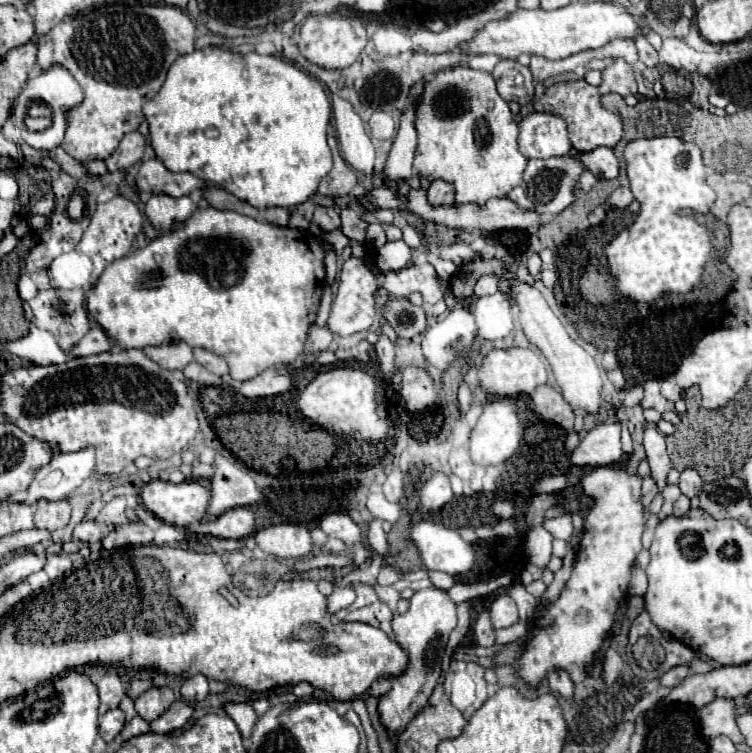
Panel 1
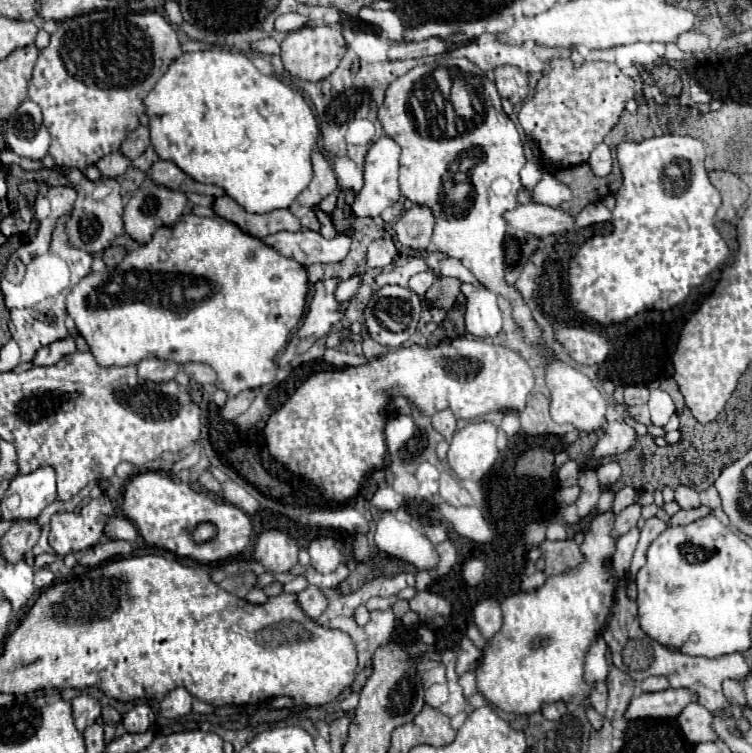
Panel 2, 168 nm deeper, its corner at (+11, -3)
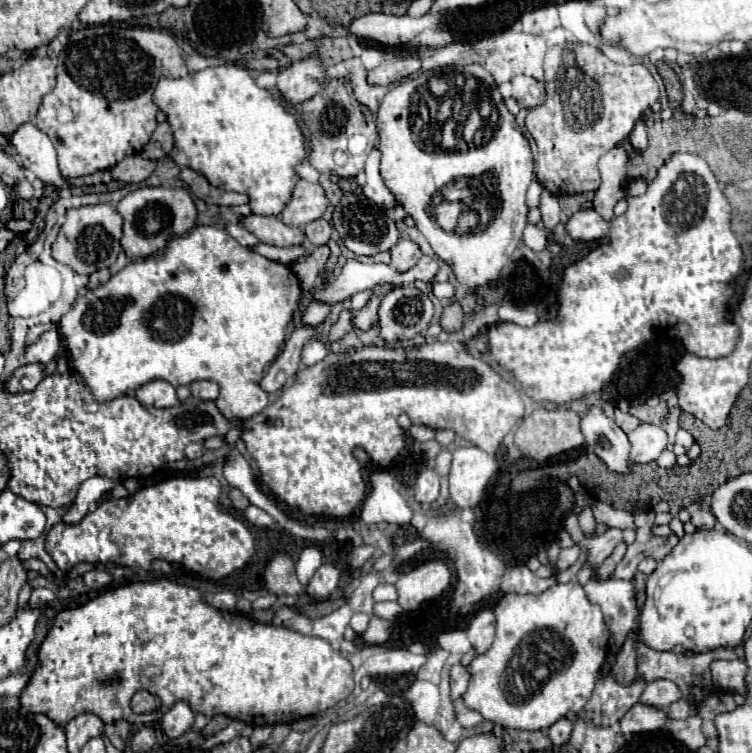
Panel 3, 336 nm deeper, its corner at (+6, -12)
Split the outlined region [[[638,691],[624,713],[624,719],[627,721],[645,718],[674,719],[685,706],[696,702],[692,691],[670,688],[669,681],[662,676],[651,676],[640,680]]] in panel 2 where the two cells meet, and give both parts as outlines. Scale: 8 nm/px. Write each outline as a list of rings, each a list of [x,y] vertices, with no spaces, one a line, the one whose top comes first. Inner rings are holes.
[[[651,676],[646,677],[638,682],[639,692],[657,692],[665,691],[669,689],[670,684],[666,677],[662,676]]]
[[[669,688],[665,691],[639,692],[632,697],[624,719],[627,721],[653,718],[674,719],[684,707],[696,702],[692,691],[684,688]]]

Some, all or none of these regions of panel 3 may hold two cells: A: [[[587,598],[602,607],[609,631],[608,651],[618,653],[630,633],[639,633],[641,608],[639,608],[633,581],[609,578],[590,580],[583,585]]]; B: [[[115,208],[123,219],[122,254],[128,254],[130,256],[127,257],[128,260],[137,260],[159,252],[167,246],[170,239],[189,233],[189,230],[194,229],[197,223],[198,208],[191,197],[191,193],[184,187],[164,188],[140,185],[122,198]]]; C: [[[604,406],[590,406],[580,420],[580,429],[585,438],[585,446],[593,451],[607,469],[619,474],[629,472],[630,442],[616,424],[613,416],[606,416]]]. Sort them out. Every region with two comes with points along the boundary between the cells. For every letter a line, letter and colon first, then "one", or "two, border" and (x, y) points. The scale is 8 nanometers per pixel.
A: one
B: one
C: one

